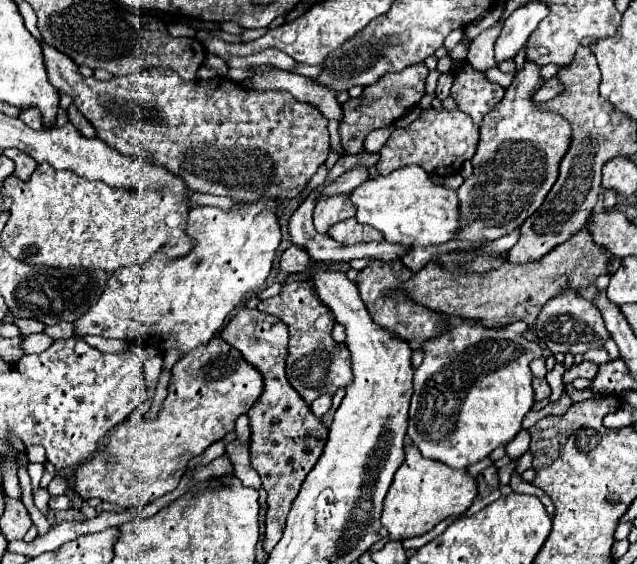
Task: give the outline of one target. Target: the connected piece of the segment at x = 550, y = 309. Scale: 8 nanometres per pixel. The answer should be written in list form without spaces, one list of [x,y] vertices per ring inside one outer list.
[[[563,290],[561,294],[553,296],[539,312],[535,320],[535,332],[539,340],[545,342],[545,346],[557,354],[557,352],[573,352],[573,354],[585,354],[591,348],[601,348],[605,340],[609,338],[609,332],[605,330],[605,322],[601,318],[601,312],[595,310],[595,306],[585,300],[575,290]]]

